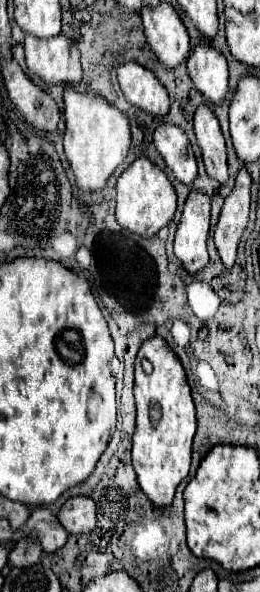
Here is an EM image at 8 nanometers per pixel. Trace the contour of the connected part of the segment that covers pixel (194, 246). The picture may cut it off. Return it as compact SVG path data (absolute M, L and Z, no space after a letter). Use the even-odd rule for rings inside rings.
M191 190L177 224L173 252L183 262L189 274L207 266L207 236L209 236L209 210L211 198L201 190Z

